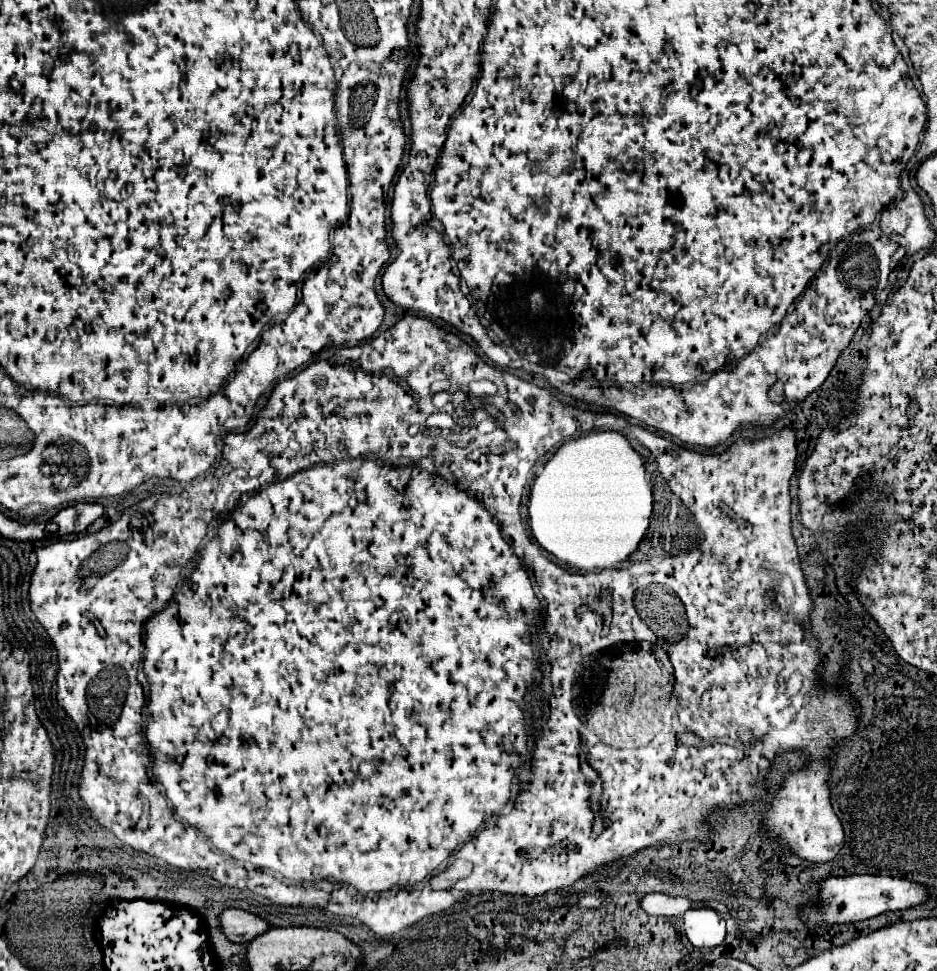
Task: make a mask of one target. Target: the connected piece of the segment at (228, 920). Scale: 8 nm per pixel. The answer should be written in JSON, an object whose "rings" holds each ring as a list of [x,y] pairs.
{"rings":[[[227,909],[227,911],[223,911],[221,919],[223,919],[221,921],[223,931],[235,943],[249,943],[255,937],[259,937],[271,929],[271,925],[265,919],[261,919],[259,915],[253,915],[249,911],[243,911],[243,909]]]}

